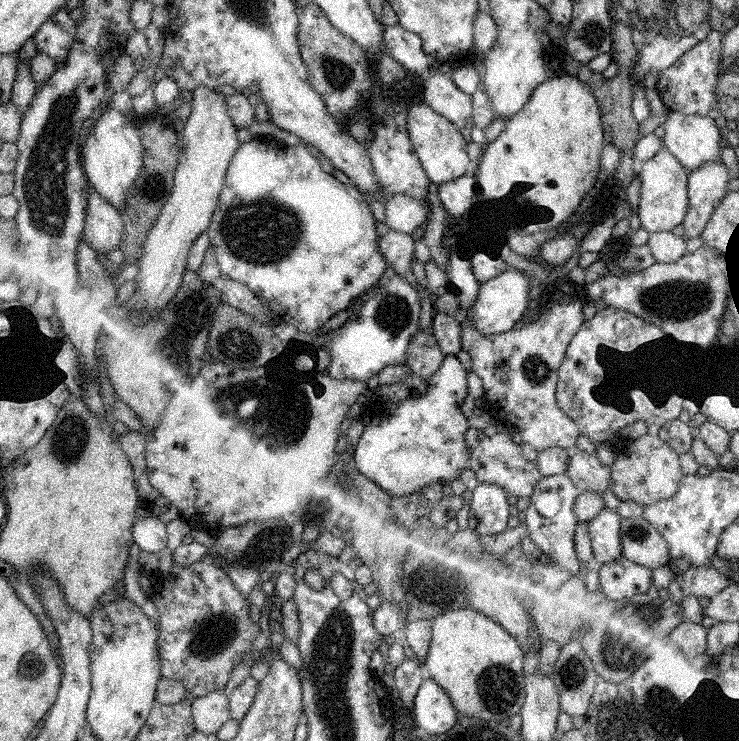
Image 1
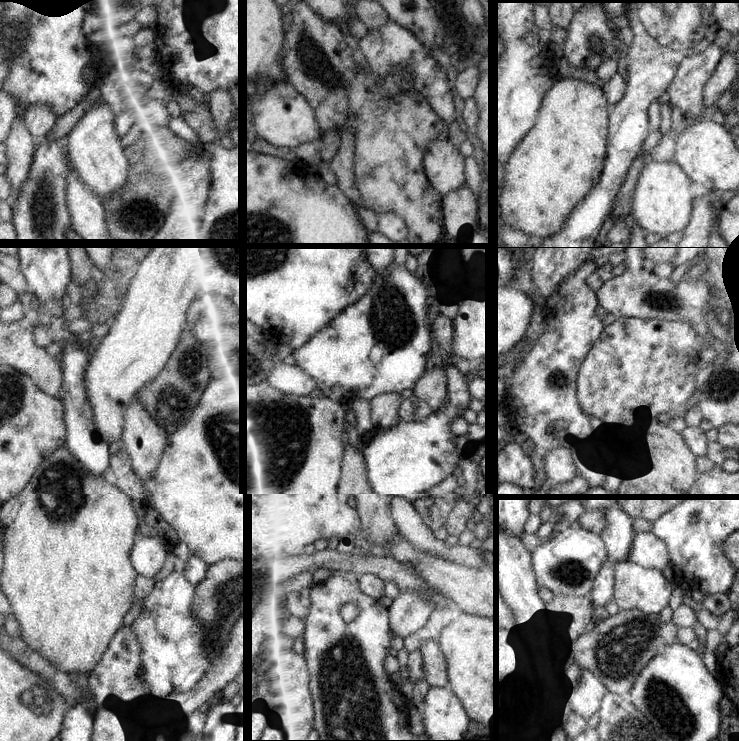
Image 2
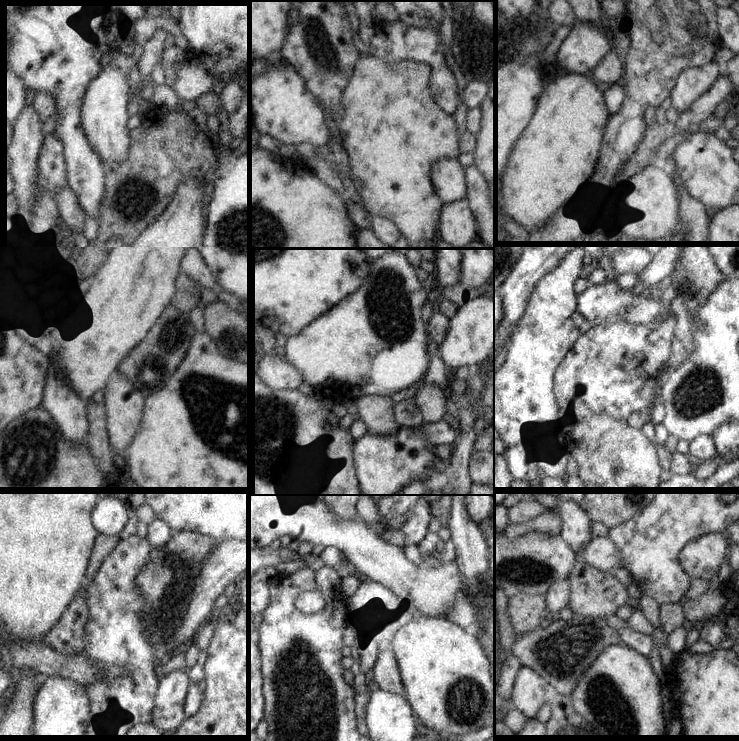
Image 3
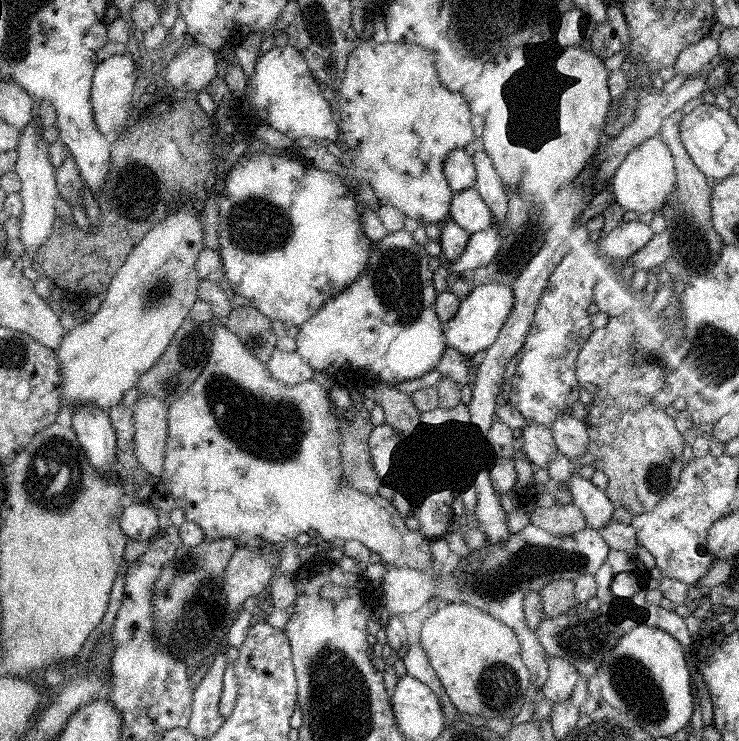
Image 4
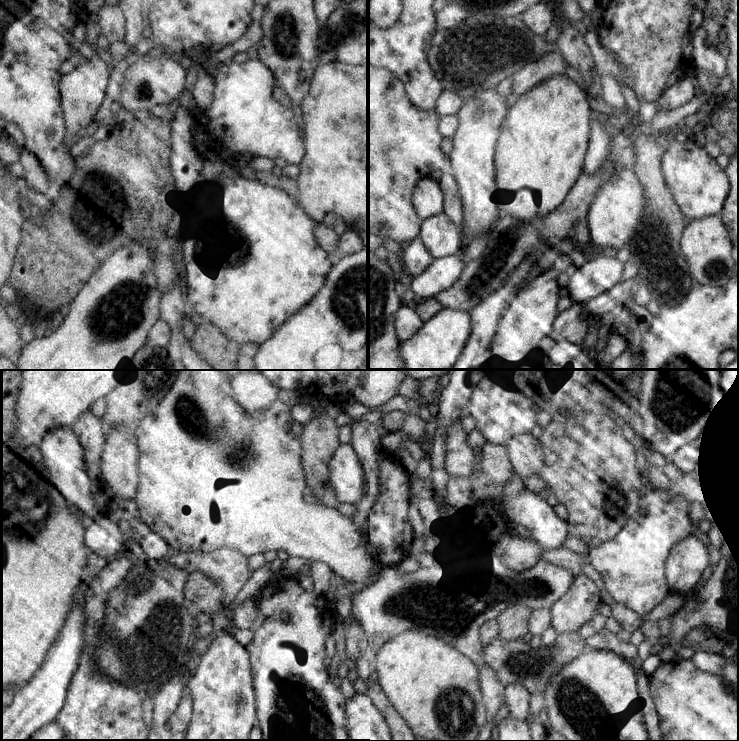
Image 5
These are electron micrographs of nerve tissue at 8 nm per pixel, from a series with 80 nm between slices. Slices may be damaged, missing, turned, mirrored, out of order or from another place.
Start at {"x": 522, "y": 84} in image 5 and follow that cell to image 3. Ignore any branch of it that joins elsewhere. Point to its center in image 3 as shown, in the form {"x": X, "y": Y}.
{"x": 585, "y": 45}

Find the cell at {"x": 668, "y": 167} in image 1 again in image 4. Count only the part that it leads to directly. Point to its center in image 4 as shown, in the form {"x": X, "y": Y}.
{"x": 645, "y": 180}

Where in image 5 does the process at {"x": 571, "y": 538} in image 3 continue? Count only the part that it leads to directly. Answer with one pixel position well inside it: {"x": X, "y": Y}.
{"x": 528, "y": 510}

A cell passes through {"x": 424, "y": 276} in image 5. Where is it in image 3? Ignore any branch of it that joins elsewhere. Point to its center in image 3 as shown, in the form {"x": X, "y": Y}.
{"x": 479, "y": 266}

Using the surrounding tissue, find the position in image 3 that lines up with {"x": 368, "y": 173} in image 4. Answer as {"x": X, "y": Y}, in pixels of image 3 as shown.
{"x": 357, "y": 185}

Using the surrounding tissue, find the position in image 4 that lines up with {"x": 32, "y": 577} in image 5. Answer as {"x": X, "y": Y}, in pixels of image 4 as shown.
{"x": 69, "y": 565}

